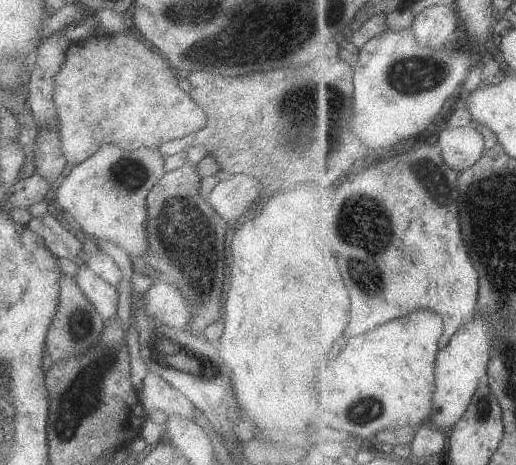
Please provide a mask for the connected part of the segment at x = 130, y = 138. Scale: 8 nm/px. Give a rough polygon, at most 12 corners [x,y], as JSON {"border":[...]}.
{"border":[[135,32],[71,41],[51,99],[65,161],[159,148],[205,114]]}

